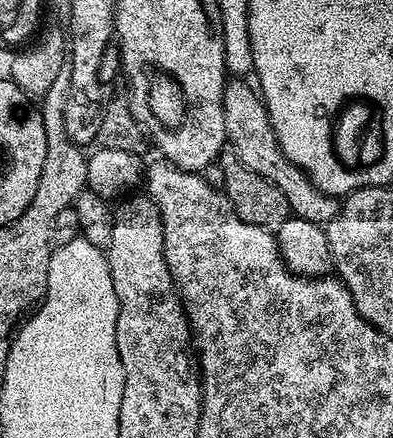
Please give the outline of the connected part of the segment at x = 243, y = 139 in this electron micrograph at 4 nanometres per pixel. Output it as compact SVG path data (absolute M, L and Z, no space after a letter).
M229 79L225 82L223 123L225 124L225 140L228 148L235 155L239 155L239 159L247 167L251 167L251 171L255 171L255 175L263 175L263 179L267 179L267 183L275 183L275 187L279 187L279 191L283 191L292 216L307 219L322 227L328 225L329 221L335 219L337 214L338 198L334 194L319 191L313 180L298 165L291 163L291 159L287 159L287 155L283 155L283 151L279 147L279 139L271 127L267 107L261 100L260 92L245 81L248 80Z

